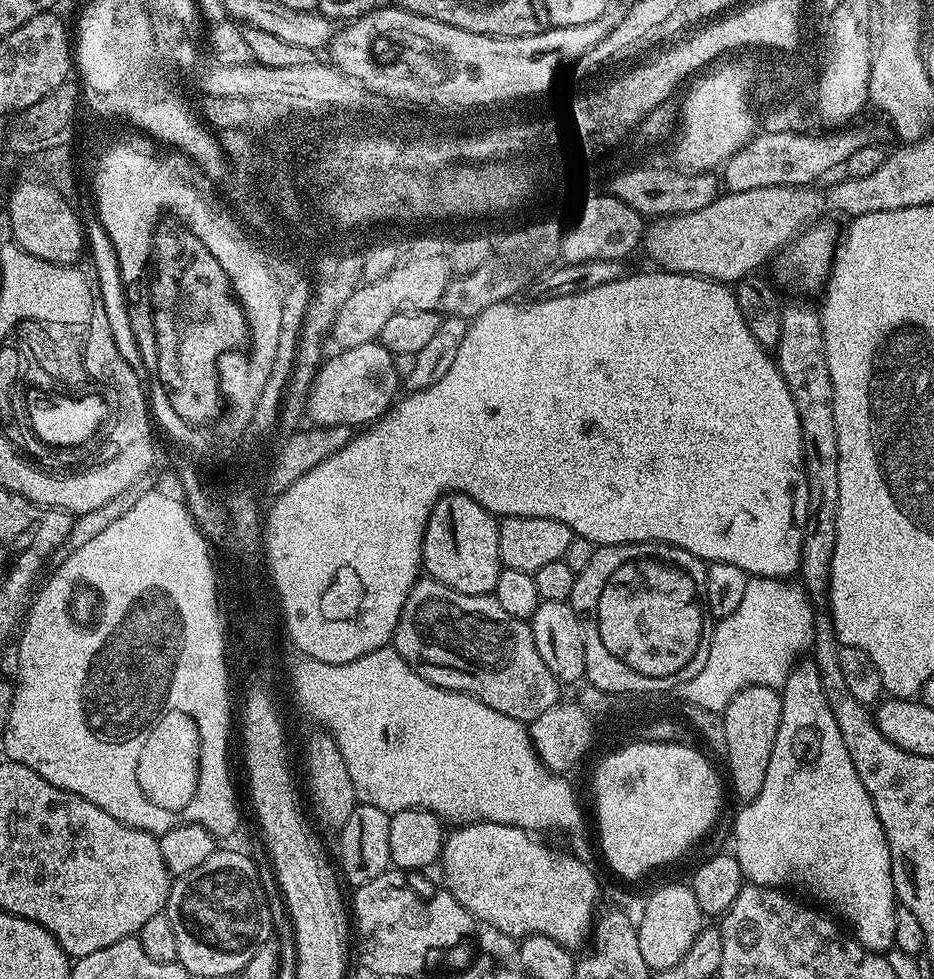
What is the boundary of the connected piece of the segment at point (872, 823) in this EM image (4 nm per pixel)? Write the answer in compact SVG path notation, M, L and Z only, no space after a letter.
M815 662L804 663L797 663L796 667L792 669L792 673L786 678L786 682L780 692L782 718L778 726L778 738L774 738L774 750L770 754L770 766L766 766L766 782L762 782L762 790L751 802L745 803L741 807L744 809L736 816L736 825L732 828L732 836L736 839L734 855L738 866L744 872L744 879L747 883L760 884L763 888L779 888L781 890L797 888L798 891L805 892L808 896L813 896L817 900L817 902L815 901L817 905L825 904L825 906L820 906L823 906L825 909L833 908L833 910L828 910L835 913L847 925L851 935L863 948L869 948L872 952L884 954L889 951L887 948L891 949L893 947L895 942L895 916L898 909L896 887L892 881L890 850L884 837L882 822L878 822L878 814L874 810L874 802L870 798L866 786L862 786L862 778L858 778L858 770L854 770L854 762L850 762L850 754L846 750L846 742L842 742L842 734L838 730L838 722L832 713L826 690L822 686L821 672L818 670Z

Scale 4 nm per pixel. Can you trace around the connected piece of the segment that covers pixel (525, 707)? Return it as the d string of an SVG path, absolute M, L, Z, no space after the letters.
M431 578L417 579L416 585L410 590L410 594L402 606L402 614L398 618L398 626L396 627L394 637L394 647L398 654L401 655L401 658L404 659L417 674L425 679L426 682L432 683L435 687L445 688L450 692L474 696L480 703L490 706L494 710L498 710L498 714L506 714L510 718L521 722L536 720L538 714L550 710L561 699L560 691L562 691L562 685L559 680L554 678L554 674L550 674L546 662L542 662L542 654L538 654L538 646L534 646L534 634L532 633L531 623L506 614L506 610L502 610L502 606L498 606L498 602L491 595L471 596L470 594L462 594L453 588L448 588L442 582Z

